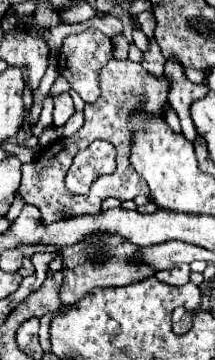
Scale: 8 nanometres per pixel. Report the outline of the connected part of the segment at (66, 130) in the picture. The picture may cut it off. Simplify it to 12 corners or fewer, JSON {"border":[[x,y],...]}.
{"border":[[84,114],[74,116],[60,128],[62,136],[72,136],[82,128]]}

